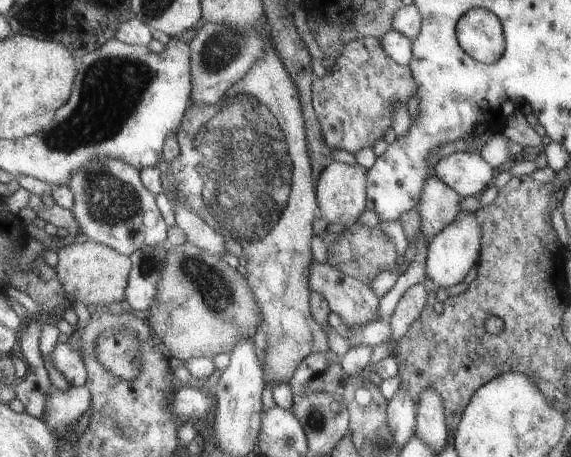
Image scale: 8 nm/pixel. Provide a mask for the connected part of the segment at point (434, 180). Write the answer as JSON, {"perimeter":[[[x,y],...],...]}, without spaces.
{"perimeter":[[[435,175],[429,177],[416,207],[420,217],[420,234],[433,242],[435,236],[457,218],[461,202],[463,197],[454,188]]]}

